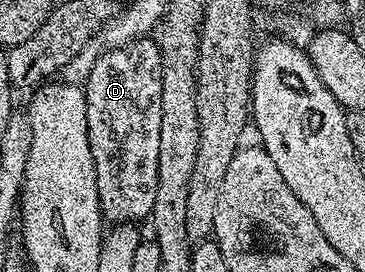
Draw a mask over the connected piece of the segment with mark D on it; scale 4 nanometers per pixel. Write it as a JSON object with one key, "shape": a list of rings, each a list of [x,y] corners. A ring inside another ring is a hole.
{"shape":[[[144,39],[135,45],[117,47],[102,54],[82,85],[100,210],[108,223],[124,223],[132,219],[128,217],[147,218],[156,194],[164,64],[155,40]]]}

